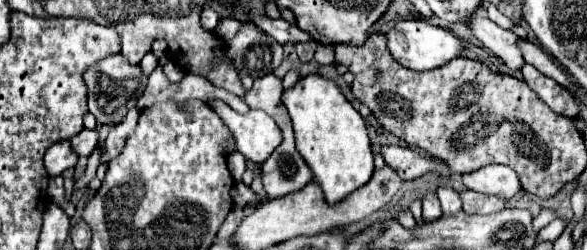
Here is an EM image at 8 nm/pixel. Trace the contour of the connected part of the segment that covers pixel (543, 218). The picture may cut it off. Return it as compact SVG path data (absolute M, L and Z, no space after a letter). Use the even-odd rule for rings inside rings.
M542 209L533 220L533 233L538 233L543 227L547 226L557 218L556 212L551 209Z

